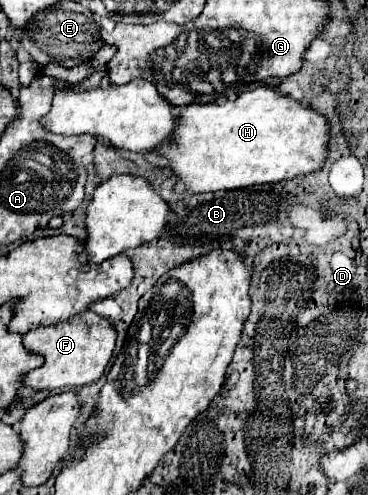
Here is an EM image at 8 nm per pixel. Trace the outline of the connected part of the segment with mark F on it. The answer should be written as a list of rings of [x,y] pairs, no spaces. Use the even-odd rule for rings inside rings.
[[[89,310],[83,314],[75,314],[75,318],[69,318],[67,322],[29,330],[23,336],[23,346],[27,352],[43,356],[45,362],[43,366],[27,372],[21,384],[31,390],[59,390],[59,388],[65,390],[65,388],[81,388],[85,384],[97,382],[103,376],[107,362],[111,360],[115,338],[117,332],[109,324],[109,320]]]

